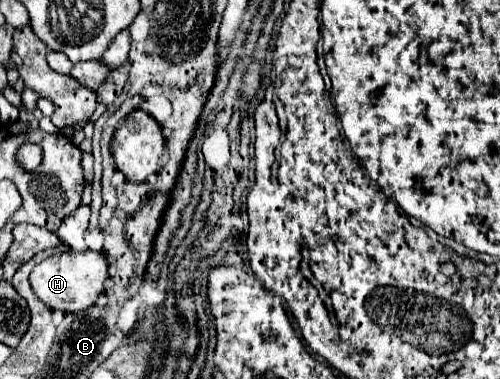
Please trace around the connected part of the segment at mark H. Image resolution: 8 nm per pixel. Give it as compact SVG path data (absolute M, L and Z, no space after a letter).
M98 251L56 253L48 259L42 259L30 273L30 285L32 285L34 295L42 303L46 303L46 307L58 309L64 313L84 311L90 305L94 305L98 295L104 291L106 279L108 279L108 261Z

